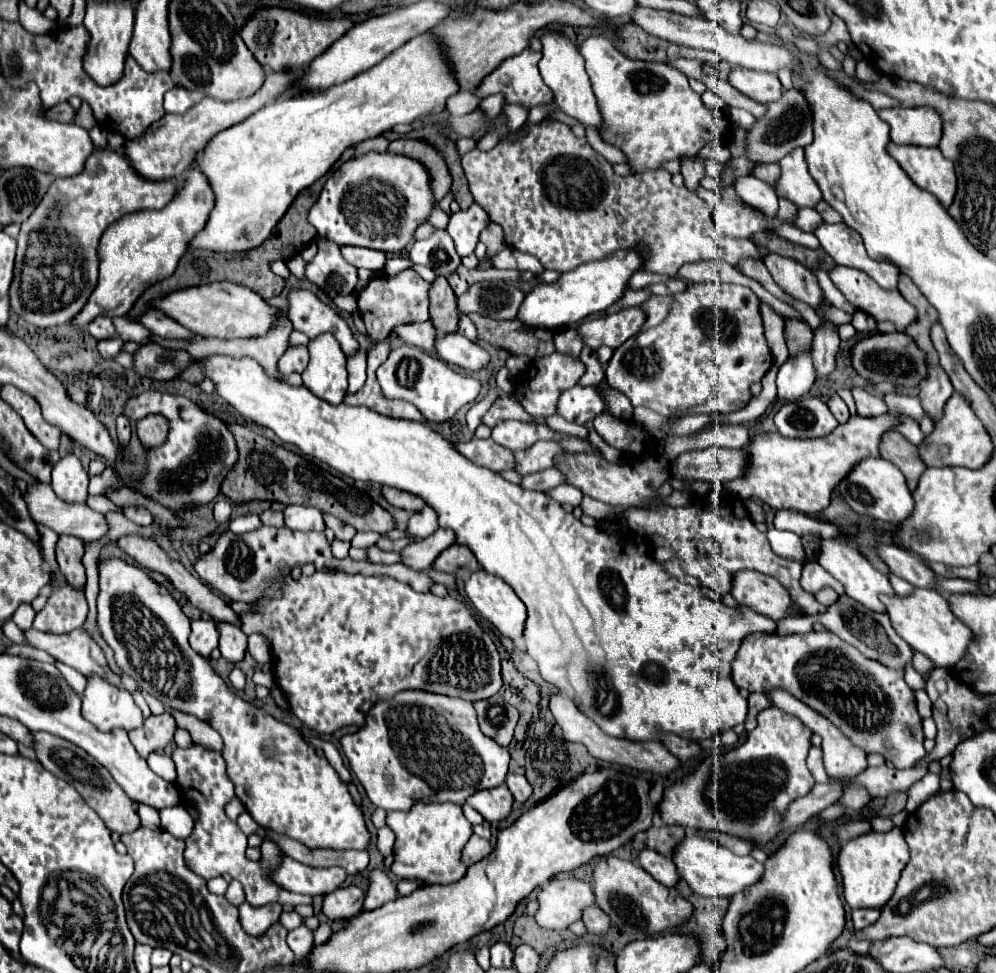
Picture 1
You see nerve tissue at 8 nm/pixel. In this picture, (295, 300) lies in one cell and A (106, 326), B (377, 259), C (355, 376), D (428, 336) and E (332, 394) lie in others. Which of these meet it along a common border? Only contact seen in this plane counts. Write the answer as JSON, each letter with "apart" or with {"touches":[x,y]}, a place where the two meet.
{"A":"apart","B":"apart","C":{"touches":[353,353]},"D":"apart","E":{"touches":[334,338]}}

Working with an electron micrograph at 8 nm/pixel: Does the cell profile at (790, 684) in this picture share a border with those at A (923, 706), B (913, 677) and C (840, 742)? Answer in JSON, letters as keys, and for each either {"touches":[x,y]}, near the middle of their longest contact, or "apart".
{"A":{"touches":[916,705]},"B":{"touches":[906,681]},"C":{"touches":[823,715]}}

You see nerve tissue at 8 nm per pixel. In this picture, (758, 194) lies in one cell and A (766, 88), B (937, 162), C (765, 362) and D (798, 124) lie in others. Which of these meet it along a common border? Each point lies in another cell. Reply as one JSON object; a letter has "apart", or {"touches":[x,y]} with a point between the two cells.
{"A":"apart","B":"apart","C":"apart","D":{"touches":[740,177]}}

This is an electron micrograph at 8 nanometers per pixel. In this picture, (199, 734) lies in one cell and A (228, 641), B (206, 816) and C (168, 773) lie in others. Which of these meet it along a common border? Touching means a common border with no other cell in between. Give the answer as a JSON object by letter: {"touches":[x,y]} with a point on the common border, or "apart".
{"A":"apart","B":{"touches":[207,746]},"C":"apart"}

